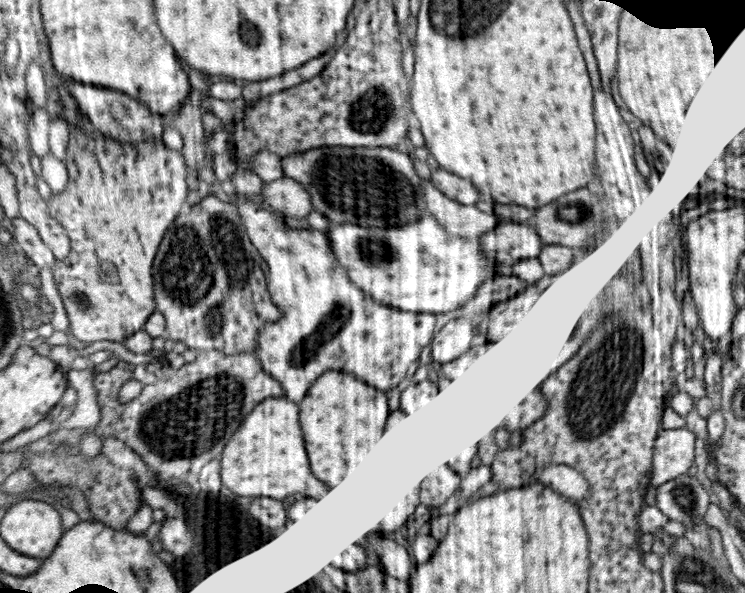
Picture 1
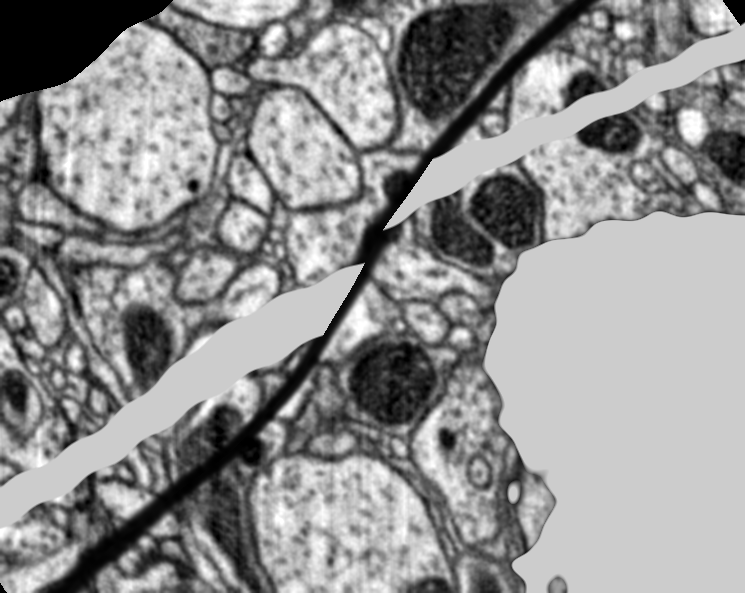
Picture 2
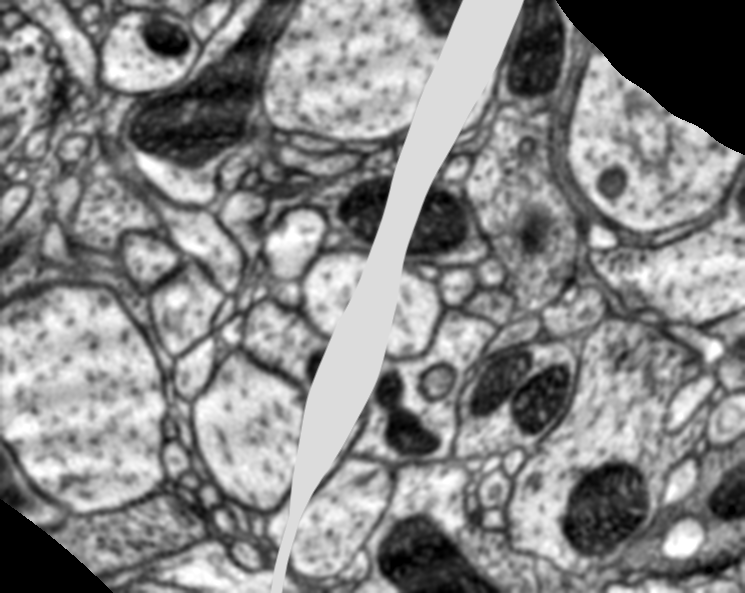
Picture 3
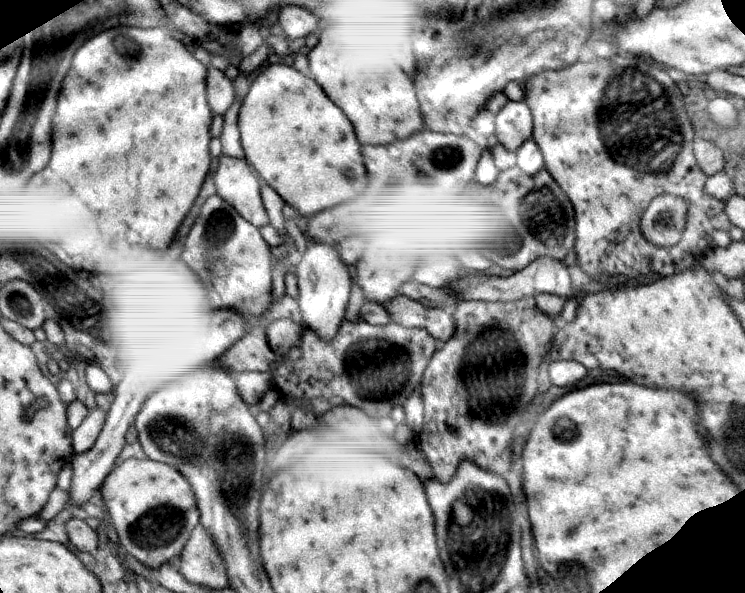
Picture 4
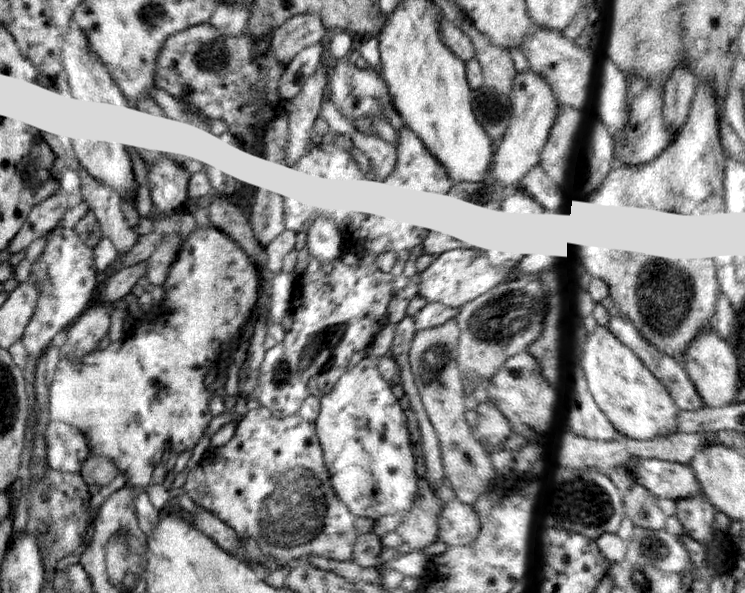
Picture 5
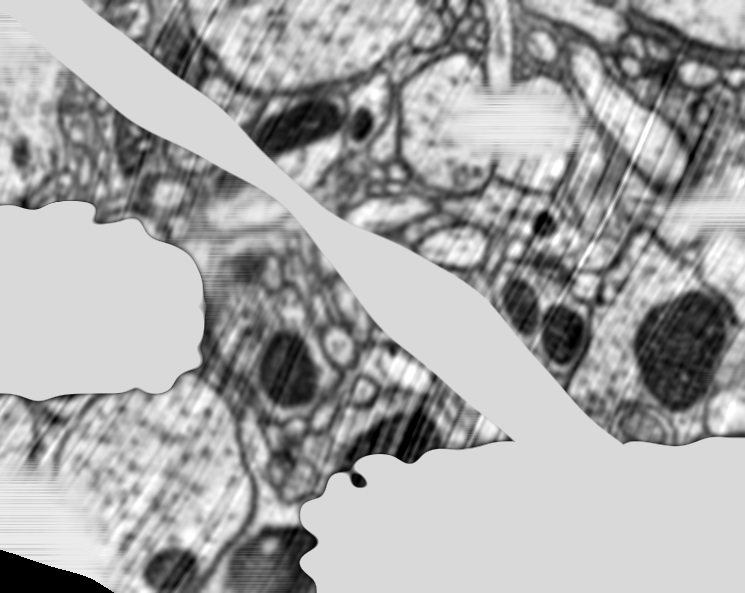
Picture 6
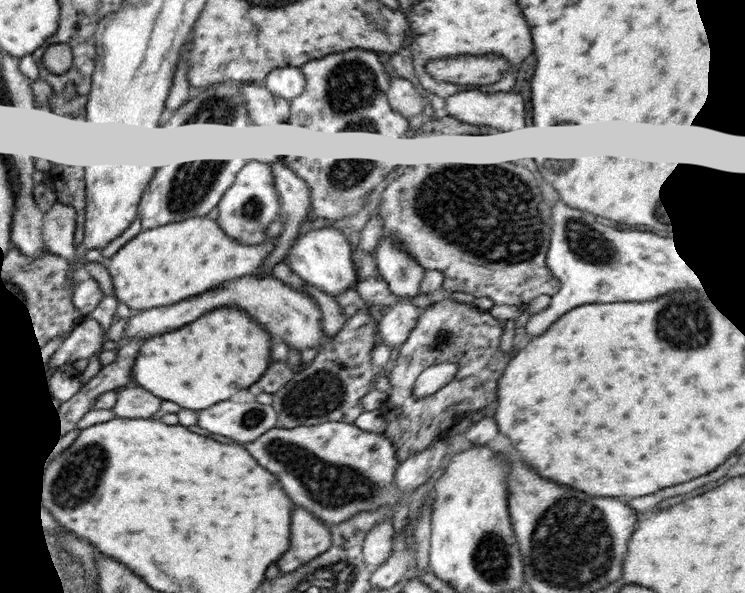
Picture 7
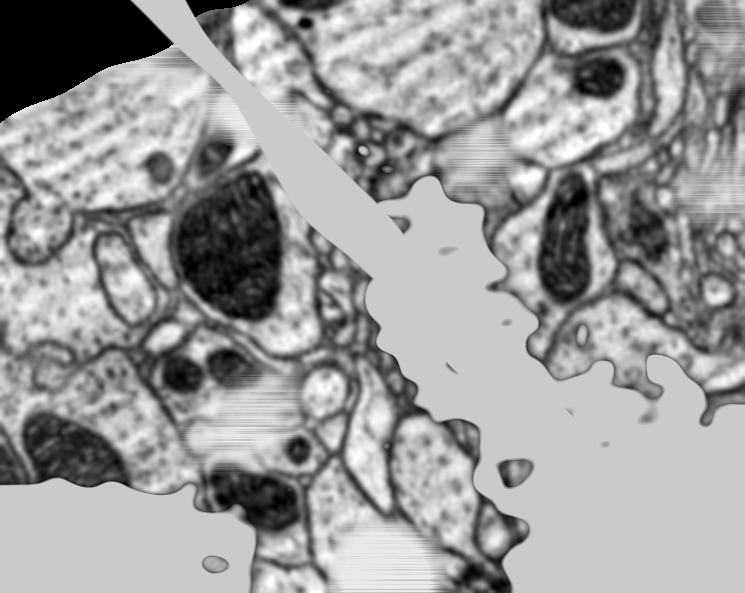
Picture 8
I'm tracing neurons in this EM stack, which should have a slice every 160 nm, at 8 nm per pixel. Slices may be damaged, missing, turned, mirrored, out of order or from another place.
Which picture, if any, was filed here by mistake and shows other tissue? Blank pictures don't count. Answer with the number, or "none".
5

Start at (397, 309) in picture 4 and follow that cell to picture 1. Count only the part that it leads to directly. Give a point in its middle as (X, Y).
(285, 197)

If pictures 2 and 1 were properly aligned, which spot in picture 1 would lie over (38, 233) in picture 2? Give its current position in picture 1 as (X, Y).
(636, 504)

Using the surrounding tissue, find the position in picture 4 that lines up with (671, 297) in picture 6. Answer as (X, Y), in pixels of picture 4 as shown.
(593, 90)

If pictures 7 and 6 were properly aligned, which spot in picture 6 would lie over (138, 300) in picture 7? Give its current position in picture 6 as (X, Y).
(526, 89)

